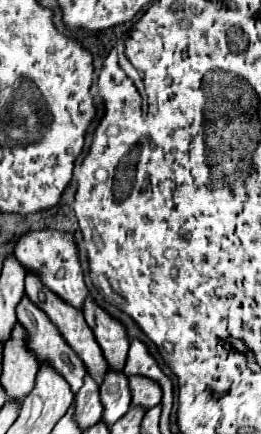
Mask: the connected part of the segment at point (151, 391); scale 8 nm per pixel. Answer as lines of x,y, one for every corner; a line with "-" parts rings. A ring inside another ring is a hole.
129,377
129,391
131,391
131,405
143,407
145,411
159,405
161,401
161,389
157,389
157,383
145,377

